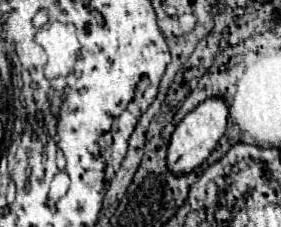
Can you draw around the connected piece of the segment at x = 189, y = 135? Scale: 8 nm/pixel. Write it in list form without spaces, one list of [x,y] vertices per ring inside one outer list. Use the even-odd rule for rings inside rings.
[[[209,97],[183,117],[183,121],[175,127],[169,149],[167,149],[167,165],[171,165],[173,173],[189,173],[211,155],[217,141],[223,137],[223,133],[227,129],[227,115],[229,115],[229,107],[225,103],[225,99]]]

